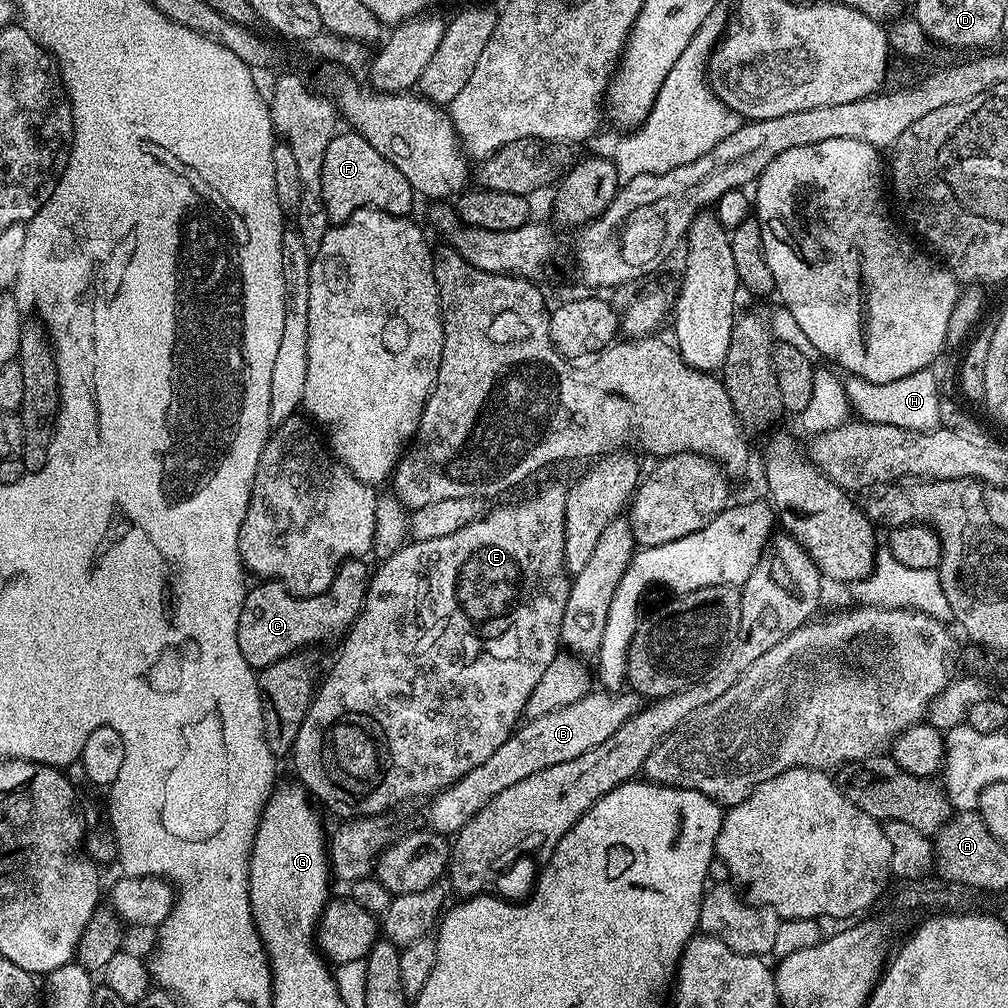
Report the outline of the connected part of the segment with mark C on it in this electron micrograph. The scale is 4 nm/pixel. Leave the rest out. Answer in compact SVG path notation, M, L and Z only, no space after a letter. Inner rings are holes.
M360 558L347 560L338 570L334 582L317 596L293 596L292 591L279 580L256 582L244 593L242 614L238 614L238 650L254 670L278 662L282 658L308 650L311 644L343 637L353 620L364 609L368 593L370 568Z

